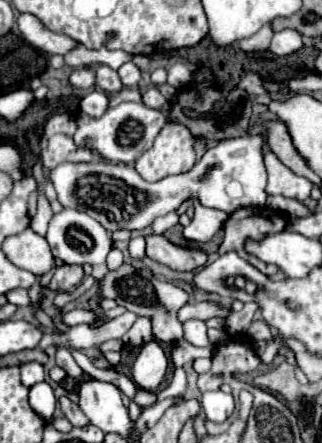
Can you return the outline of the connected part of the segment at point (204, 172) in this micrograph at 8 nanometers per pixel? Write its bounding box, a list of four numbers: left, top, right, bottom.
[49,134,267,232]

